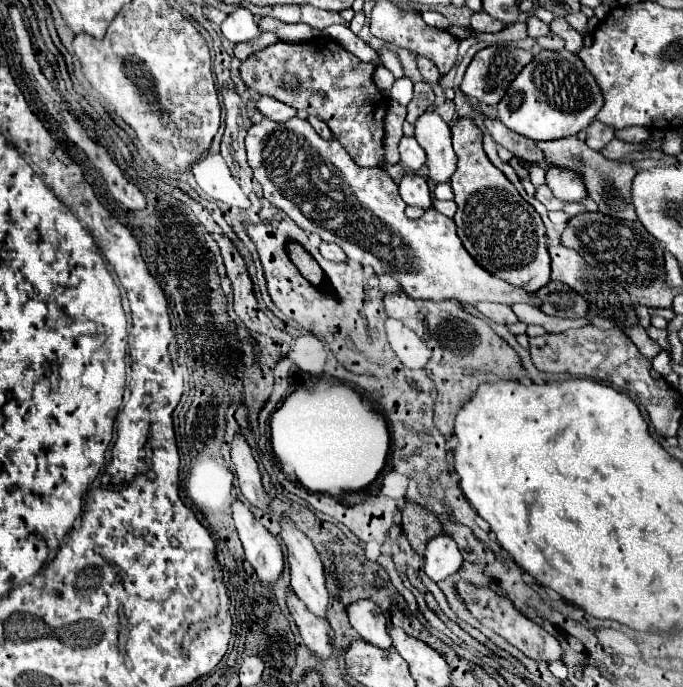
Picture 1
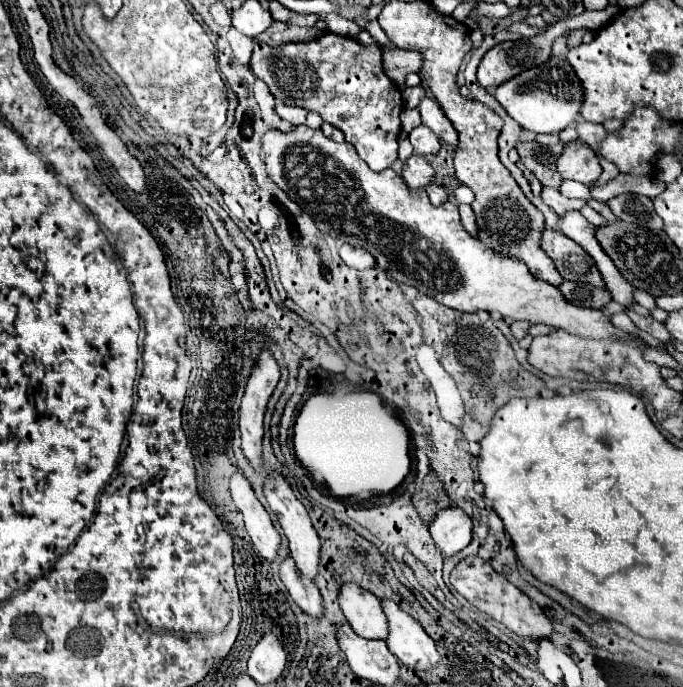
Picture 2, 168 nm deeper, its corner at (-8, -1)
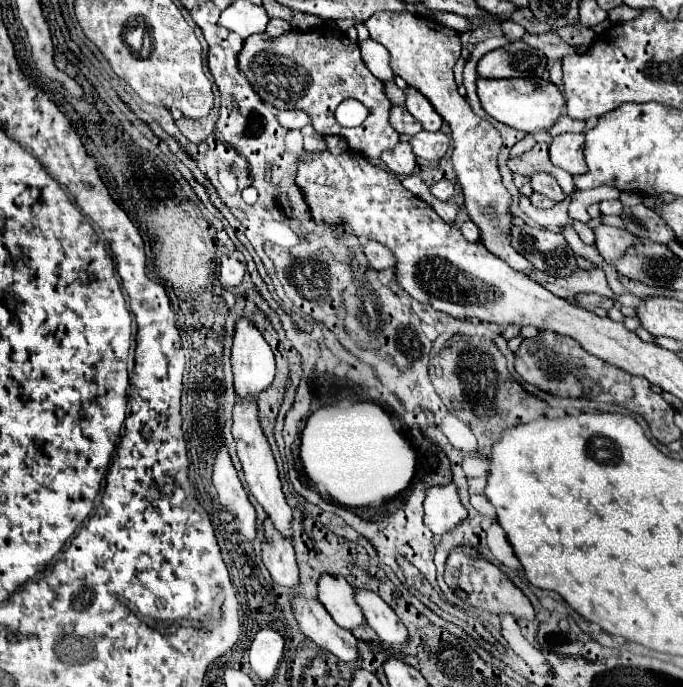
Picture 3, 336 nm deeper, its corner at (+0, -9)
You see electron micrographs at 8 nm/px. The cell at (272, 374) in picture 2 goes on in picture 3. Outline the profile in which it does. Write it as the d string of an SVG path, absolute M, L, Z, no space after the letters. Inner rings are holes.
M249 319L237 321L235 329L235 339L233 339L233 349L231 349L231 363L233 363L233 375L235 375L235 393L243 401L247 397L255 399L269 389L275 377L275 357L267 341L261 337L261 333L253 327Z

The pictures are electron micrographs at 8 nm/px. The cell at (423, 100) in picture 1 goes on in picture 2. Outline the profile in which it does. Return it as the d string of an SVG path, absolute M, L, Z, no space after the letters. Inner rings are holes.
M423 85L405 87L405 89L403 89L403 101L405 101L405 107L407 107L407 109L417 109L423 97L425 97Z

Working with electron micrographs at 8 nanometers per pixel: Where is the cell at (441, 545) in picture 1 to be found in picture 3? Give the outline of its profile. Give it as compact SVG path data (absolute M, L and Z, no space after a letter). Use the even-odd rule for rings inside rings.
M453 483L445 487L429 487L425 497L425 525L435 537L453 531L461 521L467 519L467 509L461 505L457 487Z

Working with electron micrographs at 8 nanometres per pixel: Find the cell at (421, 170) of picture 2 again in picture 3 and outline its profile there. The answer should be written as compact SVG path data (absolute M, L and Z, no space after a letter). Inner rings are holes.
M397 143L391 151L385 151L381 159L397 177L407 177L415 173L417 163L415 163L415 155L409 143Z

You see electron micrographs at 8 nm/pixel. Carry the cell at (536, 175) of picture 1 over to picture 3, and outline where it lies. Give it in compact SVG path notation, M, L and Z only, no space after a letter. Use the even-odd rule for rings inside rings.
M619 199L603 201L599 204L599 210L604 215L620 215L623 206Z

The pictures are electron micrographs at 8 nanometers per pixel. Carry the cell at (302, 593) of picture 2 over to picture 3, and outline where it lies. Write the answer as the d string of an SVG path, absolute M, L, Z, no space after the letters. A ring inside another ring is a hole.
M269 519L263 523L263 563L271 573L271 579L283 587L299 587L299 567L295 563L295 551L289 539L277 533Z

